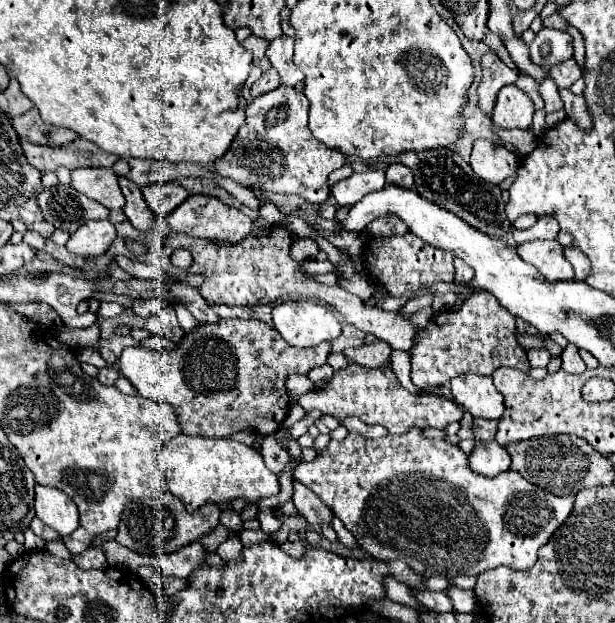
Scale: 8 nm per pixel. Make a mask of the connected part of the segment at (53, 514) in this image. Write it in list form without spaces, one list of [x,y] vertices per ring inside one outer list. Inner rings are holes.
[[[36,484],[34,510],[36,510],[36,516],[44,524],[54,528],[62,538],[78,528],[78,508],[58,488]]]

